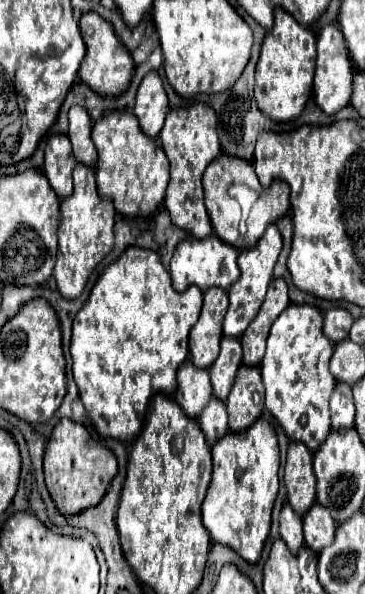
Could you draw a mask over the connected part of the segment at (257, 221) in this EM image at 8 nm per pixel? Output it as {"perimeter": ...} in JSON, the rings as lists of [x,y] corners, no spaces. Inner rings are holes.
{"perimeter":[[[221,153],[217,159],[209,163],[203,173],[203,191],[205,191],[205,207],[211,219],[213,233],[221,237],[227,245],[237,247],[237,251],[251,249],[257,245],[267,225],[275,223],[283,215],[287,215],[289,203],[289,185],[285,181],[273,181],[271,187],[263,189],[255,167],[249,161],[241,161],[237,157],[229,157]],[[251,191],[251,193],[249,193]],[[253,193],[257,197],[253,197]]]}

